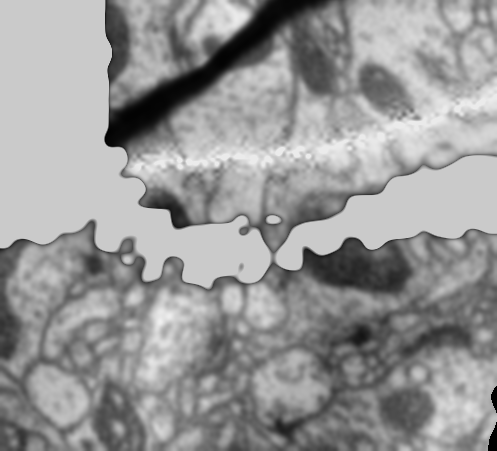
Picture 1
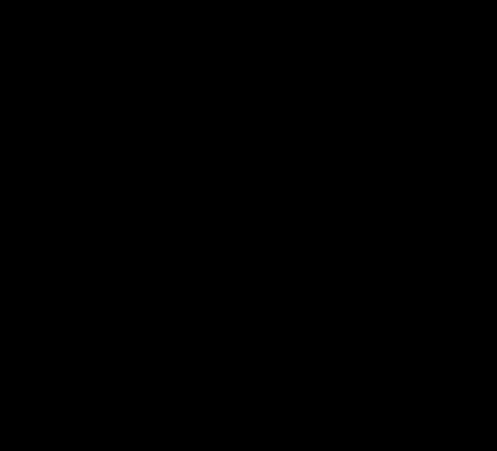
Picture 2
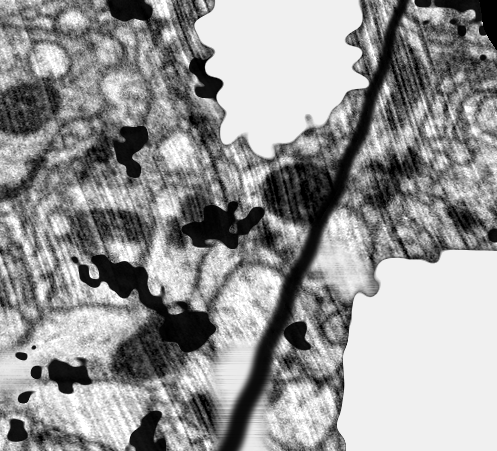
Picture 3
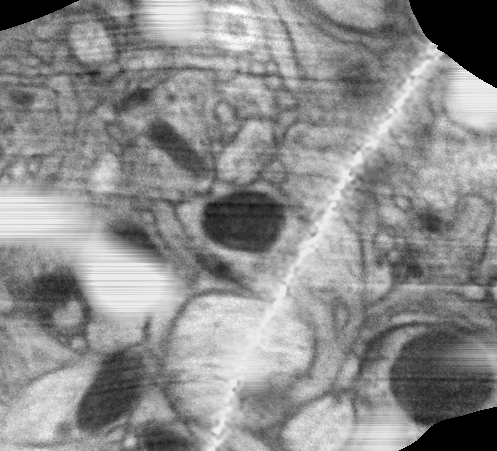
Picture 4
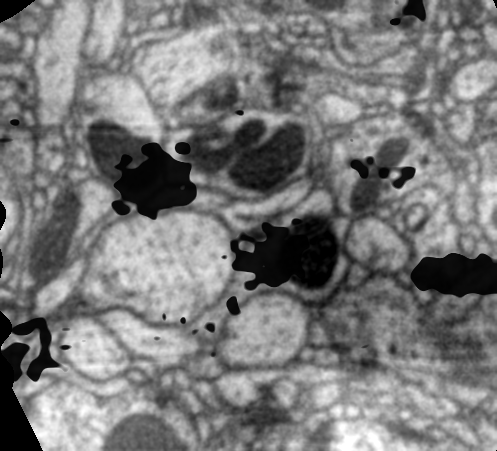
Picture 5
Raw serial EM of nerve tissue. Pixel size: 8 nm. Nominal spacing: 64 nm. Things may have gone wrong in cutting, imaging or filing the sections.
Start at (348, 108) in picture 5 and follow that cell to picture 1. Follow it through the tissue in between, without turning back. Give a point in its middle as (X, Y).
(263, 310)

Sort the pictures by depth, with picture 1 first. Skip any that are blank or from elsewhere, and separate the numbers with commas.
1, 3, 4, 5

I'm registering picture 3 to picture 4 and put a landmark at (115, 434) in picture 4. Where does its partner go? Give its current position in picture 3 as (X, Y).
(158, 394)

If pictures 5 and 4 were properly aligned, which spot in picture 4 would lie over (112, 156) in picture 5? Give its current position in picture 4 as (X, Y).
(113, 400)

